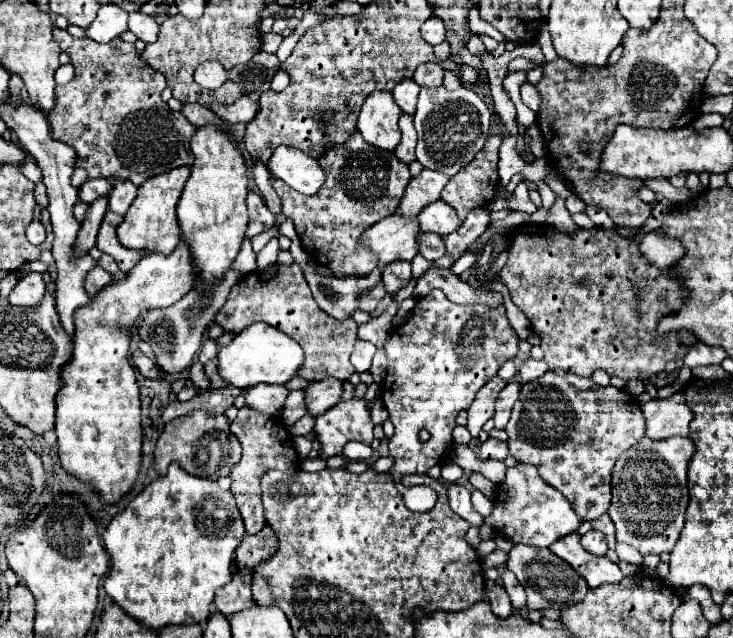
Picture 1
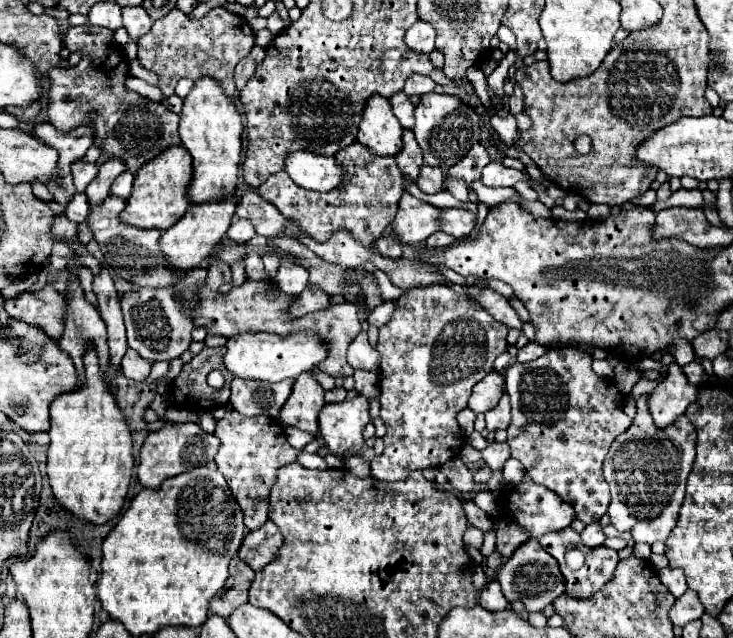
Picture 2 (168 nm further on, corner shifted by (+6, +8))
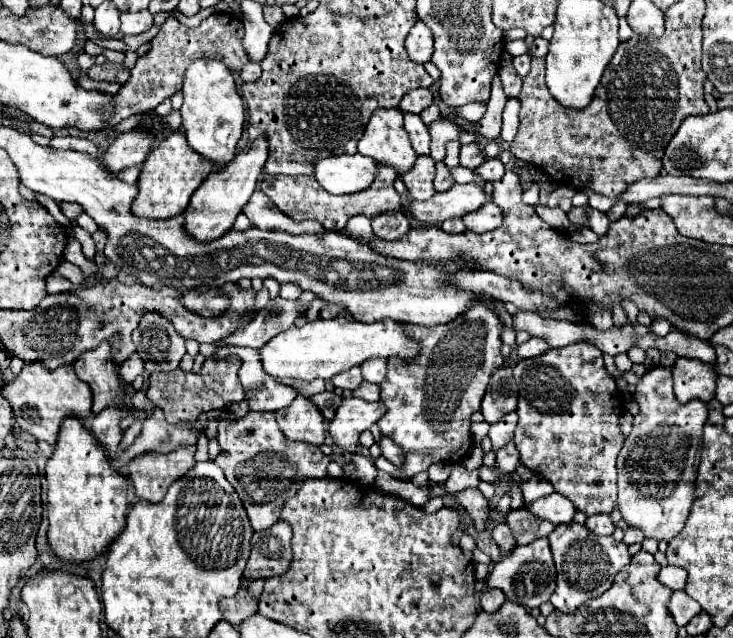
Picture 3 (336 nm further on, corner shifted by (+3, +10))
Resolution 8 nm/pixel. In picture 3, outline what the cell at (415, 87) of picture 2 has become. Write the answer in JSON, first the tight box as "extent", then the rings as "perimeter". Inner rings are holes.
{"extent":[399,88,433,114],"perimeter":[[[415,88],[411,92],[407,92],[399,104],[399,108],[403,112],[415,112],[419,114],[423,108],[427,108],[433,102],[433,94],[429,88]]]}

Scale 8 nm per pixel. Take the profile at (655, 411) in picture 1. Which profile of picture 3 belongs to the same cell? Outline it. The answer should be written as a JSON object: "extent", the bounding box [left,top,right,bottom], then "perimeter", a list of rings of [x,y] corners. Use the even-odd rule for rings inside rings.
{"extent":[671,358,717,404],"perimeter":[[[677,358],[671,368],[671,374],[677,402],[681,404],[687,404],[689,400],[709,402],[713,398],[717,380],[713,364],[701,364],[701,360]]]}

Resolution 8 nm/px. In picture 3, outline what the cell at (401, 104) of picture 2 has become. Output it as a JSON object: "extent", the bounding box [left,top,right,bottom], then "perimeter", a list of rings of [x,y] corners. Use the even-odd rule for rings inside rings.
{"extent":[405,112,429,154],"perimeter":[[[405,112],[405,130],[411,136],[411,144],[417,154],[429,154],[429,132],[427,126],[423,124],[419,114]]]}

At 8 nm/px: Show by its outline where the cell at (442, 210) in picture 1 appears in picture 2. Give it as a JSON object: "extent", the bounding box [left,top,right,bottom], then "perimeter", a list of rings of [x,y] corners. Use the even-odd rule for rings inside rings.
{"extent":[440,208,476,238],"perimeter":[[[444,208],[440,230],[452,234],[454,238],[468,236],[476,226],[476,214],[464,208]]]}

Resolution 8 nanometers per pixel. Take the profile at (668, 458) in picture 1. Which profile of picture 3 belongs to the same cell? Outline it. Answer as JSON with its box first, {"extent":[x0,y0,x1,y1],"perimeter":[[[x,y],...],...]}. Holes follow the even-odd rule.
{"extent":[617,368,707,542],"perimeter":[[[669,368],[647,370],[633,396],[641,410],[617,458],[619,510],[627,526],[639,528],[645,538],[669,542],[683,530],[693,502],[707,408],[699,400],[677,404]]]}

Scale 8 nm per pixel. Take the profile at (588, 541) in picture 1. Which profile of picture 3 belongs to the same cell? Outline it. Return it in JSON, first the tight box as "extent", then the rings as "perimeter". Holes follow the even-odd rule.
{"extent":[585,514,615,536],"perimeter":[[[609,514],[589,516],[587,522],[585,522],[585,526],[587,526],[589,532],[593,532],[593,534],[597,534],[597,536],[611,536],[613,530],[615,530],[615,526],[613,526]]]}

